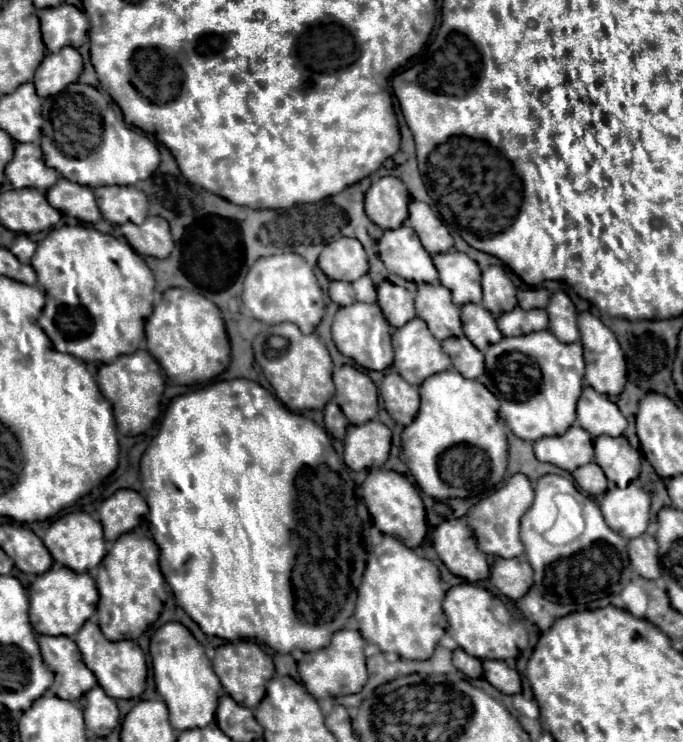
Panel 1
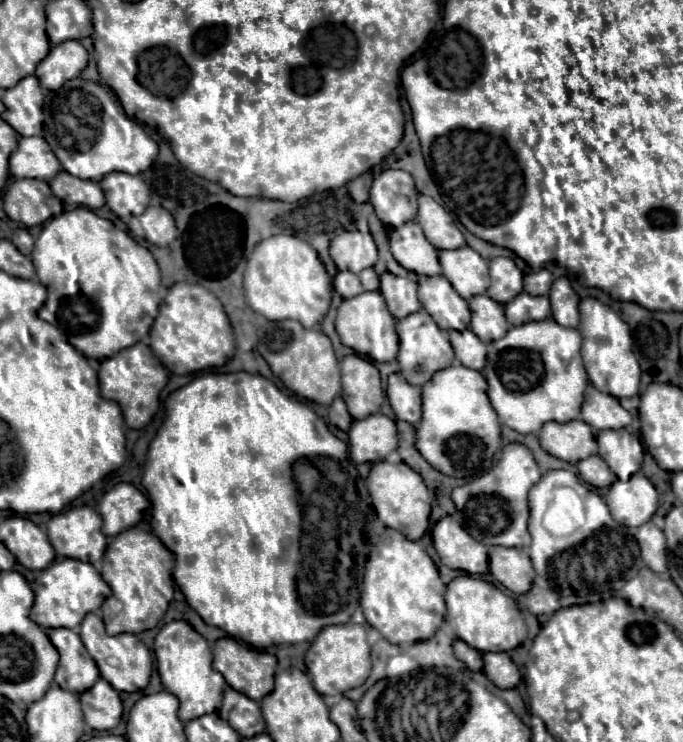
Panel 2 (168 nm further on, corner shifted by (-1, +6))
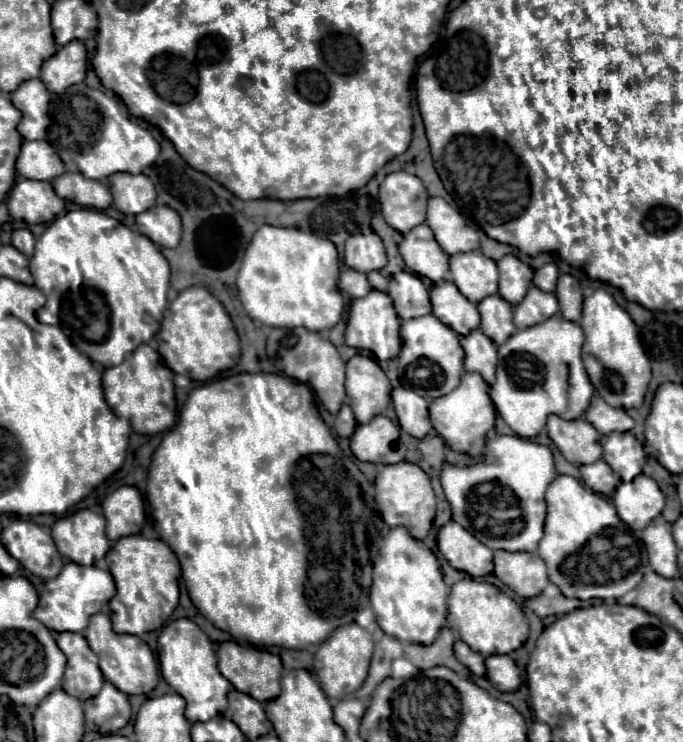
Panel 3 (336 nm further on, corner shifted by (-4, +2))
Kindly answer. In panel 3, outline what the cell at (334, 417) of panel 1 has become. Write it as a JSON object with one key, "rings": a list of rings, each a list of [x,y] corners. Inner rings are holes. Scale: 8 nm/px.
{"rings":[[[344,404],[340,408],[340,412],[336,414],[336,420],[334,420],[334,432],[340,436],[340,438],[350,438],[356,430],[356,418],[352,414],[352,408],[348,404]]]}

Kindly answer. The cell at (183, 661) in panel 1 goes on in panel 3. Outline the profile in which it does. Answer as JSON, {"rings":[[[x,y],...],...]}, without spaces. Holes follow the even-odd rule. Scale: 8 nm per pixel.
{"rings":[[[180,618],[180,620],[164,626],[164,630],[158,638],[158,658],[160,658],[160,670],[162,670],[164,680],[186,700],[186,718],[190,722],[206,722],[206,720],[210,720],[210,718],[214,718],[226,710],[226,706],[228,706],[226,696],[232,690],[232,684],[218,672],[214,644],[192,620]]]}

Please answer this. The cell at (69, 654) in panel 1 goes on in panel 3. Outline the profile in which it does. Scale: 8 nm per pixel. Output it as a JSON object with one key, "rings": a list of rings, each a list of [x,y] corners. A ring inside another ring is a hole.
{"rings":[[[60,632],[56,642],[68,658],[62,688],[80,700],[96,696],[104,684],[104,676],[98,668],[98,658],[90,650],[86,638],[74,632]]]}

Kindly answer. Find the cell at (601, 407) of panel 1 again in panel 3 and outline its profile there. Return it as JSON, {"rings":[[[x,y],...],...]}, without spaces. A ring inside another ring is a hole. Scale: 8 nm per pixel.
{"rings":[[[598,394],[592,398],[590,408],[586,410],[584,418],[596,426],[600,434],[612,434],[612,432],[628,432],[634,428],[634,420],[626,414],[626,410],[608,406]]]}

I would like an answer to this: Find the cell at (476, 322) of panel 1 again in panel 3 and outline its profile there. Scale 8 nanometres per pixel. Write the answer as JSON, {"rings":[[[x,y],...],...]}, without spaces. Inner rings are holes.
{"rings":[[[498,294],[484,298],[484,302],[478,304],[478,310],[482,316],[480,330],[484,330],[484,334],[488,334],[488,338],[492,338],[498,346],[516,332],[512,322],[512,304]]]}

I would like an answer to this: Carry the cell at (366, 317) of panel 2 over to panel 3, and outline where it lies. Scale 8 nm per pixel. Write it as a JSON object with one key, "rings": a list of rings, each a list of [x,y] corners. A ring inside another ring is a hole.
{"rings":[[[372,290],[368,296],[352,300],[350,318],[346,324],[346,344],[358,350],[368,350],[378,360],[390,360],[398,356],[400,346],[402,346],[400,318],[392,306],[392,298],[388,298],[386,292]]]}

